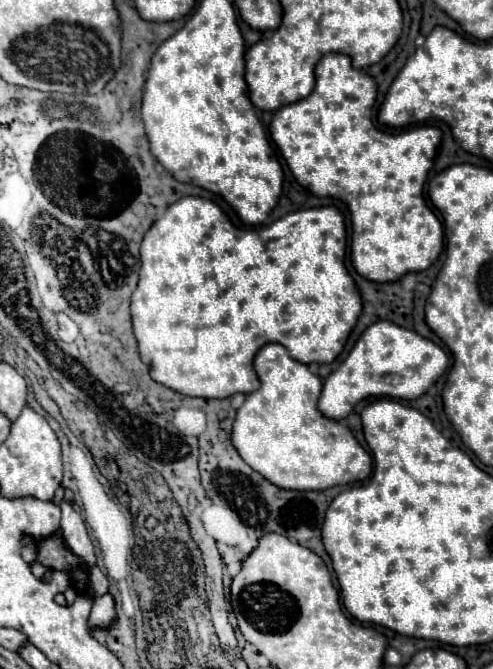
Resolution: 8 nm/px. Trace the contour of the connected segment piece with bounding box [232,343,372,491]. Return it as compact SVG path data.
M268 343L258 351L254 367L262 387L246 397L232 429L232 443L252 469L274 485L294 491L322 491L370 477L370 453L344 423L328 419L318 411L322 379L308 365L292 359L284 345Z

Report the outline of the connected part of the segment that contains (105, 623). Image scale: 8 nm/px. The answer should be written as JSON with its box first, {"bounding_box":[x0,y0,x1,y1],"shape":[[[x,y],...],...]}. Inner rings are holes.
{"bounding_box":[88,593,116,629],"shape":[[[110,593],[94,599],[90,617],[88,617],[88,629],[110,629],[116,621],[116,603]]]}

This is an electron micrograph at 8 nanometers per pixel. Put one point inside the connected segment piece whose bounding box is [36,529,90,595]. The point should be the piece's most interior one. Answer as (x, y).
(52, 552)

